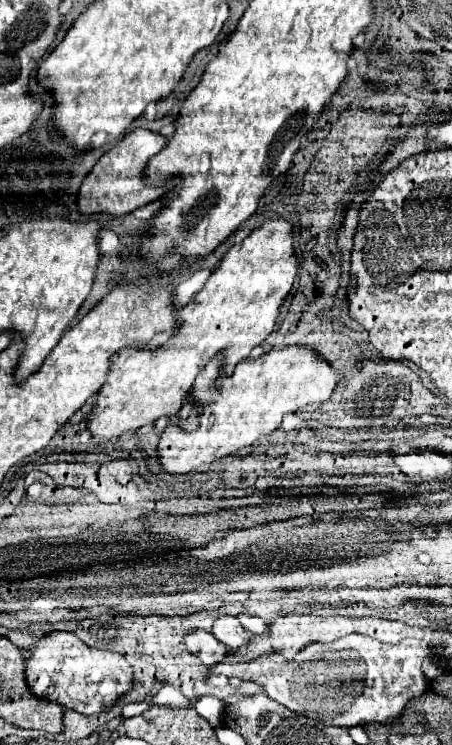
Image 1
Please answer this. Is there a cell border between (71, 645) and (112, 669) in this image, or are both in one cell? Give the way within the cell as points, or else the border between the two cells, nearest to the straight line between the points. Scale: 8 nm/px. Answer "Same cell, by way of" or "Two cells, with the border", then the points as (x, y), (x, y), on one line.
Same cell, by way of (88, 659)

